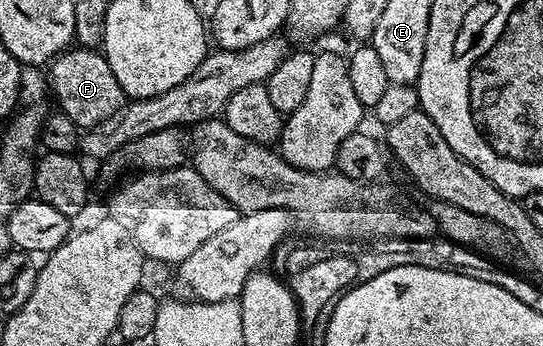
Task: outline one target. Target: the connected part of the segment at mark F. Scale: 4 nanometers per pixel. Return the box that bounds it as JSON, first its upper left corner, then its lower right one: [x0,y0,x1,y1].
[47,47,127,130]

